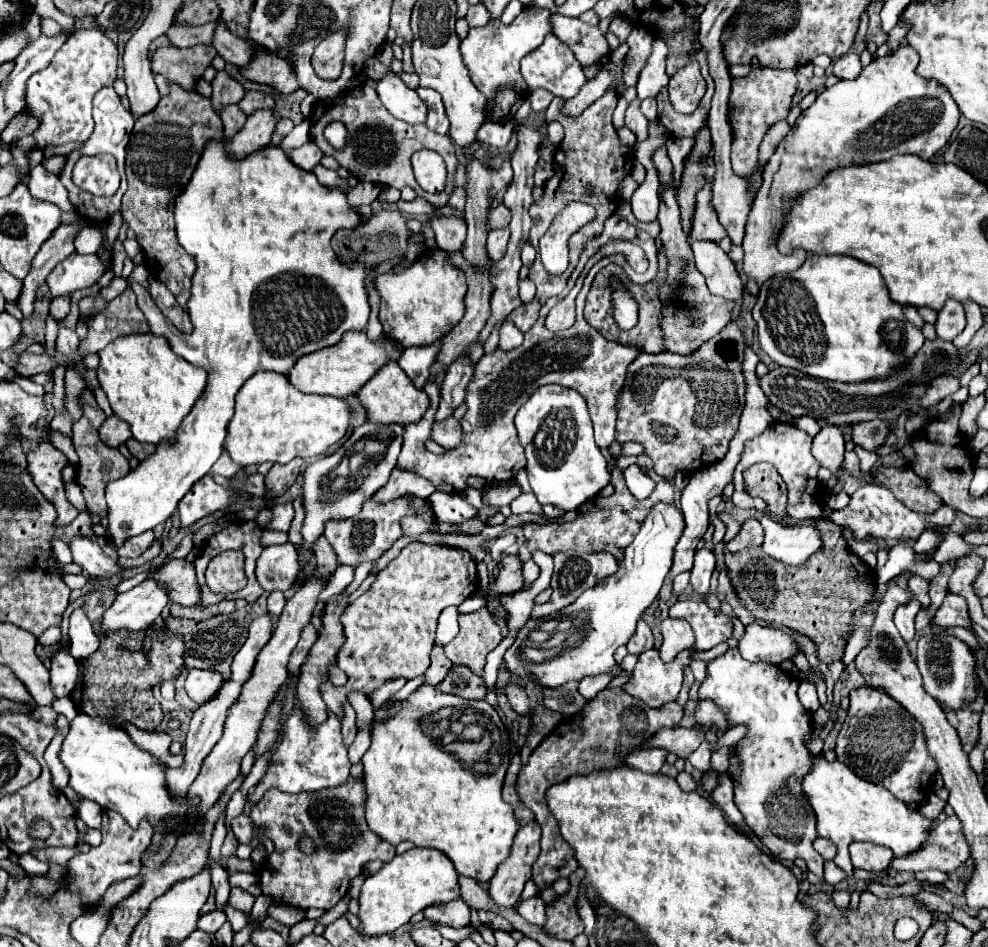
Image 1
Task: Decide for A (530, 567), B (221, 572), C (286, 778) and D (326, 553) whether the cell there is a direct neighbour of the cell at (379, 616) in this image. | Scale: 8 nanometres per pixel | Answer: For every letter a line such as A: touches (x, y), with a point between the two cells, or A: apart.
A: apart
B: apart
C: touches (335, 715)
D: apart

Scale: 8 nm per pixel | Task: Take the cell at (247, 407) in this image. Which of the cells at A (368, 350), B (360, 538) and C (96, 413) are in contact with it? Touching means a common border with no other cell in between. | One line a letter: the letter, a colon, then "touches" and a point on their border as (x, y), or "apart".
A: touches (309, 392)
B: apart
C: apart

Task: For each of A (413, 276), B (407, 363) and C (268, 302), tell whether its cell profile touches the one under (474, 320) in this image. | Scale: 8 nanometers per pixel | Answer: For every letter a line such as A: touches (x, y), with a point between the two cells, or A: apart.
A: touches (464, 295)
B: touches (439, 351)
C: apart

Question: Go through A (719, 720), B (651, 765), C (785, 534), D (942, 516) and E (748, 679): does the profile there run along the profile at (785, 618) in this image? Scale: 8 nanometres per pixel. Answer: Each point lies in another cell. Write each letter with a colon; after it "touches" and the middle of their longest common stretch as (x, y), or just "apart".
A: apart
B: apart
C: touches (800, 563)
D: touches (834, 523)
E: apart

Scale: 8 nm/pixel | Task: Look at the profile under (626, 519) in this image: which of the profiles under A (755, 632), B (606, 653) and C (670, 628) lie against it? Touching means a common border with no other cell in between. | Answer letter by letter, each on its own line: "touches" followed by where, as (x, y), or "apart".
A: apart
B: touches (643, 520)
C: apart

